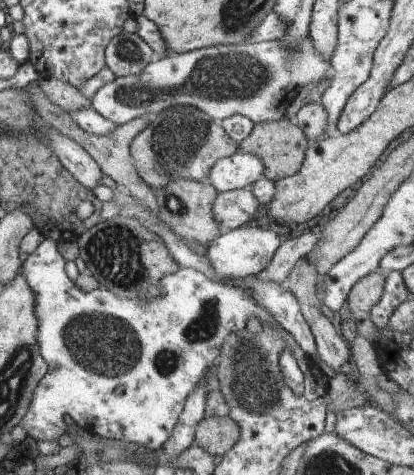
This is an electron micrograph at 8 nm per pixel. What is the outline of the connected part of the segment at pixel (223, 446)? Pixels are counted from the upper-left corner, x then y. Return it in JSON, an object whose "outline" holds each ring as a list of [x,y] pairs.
{"outline":[[[230,417],[203,418],[195,431],[195,443],[212,455],[222,457],[241,438],[239,425]]]}

